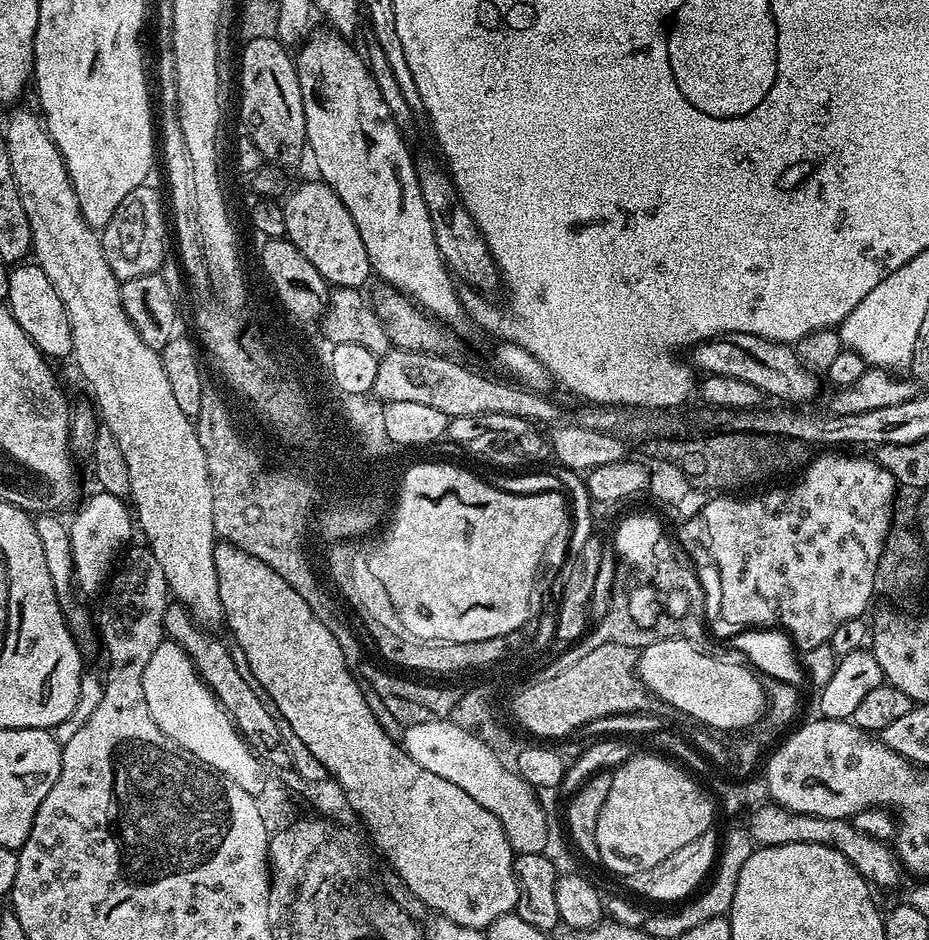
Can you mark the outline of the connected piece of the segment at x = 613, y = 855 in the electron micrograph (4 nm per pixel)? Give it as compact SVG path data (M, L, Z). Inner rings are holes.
M633 755L612 772L610 795L602 805L602 814L598 814L599 863L605 864L612 872L617 872L620 878L634 874L636 871L650 870L664 858L670 857L676 850L688 842L693 842L704 831L713 827L712 804L708 801L709 793L695 784L693 777L679 763L660 756Z

